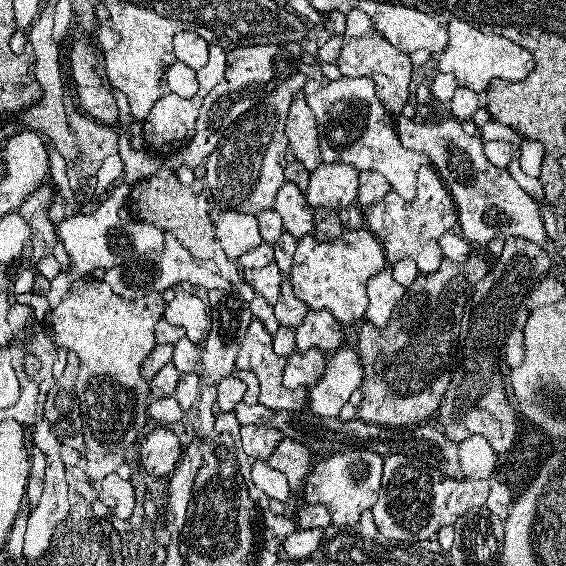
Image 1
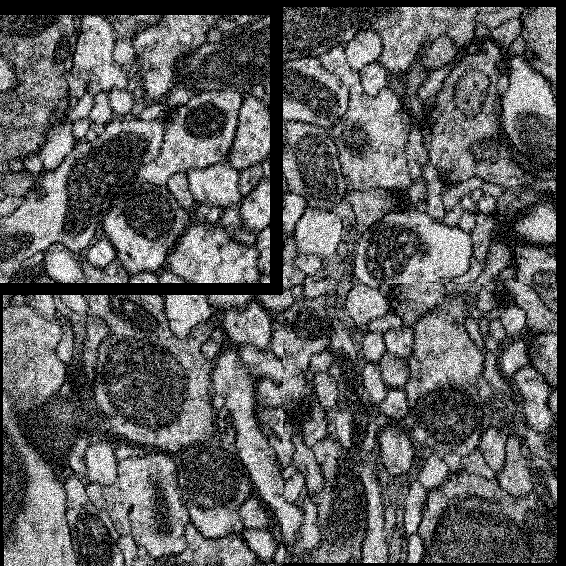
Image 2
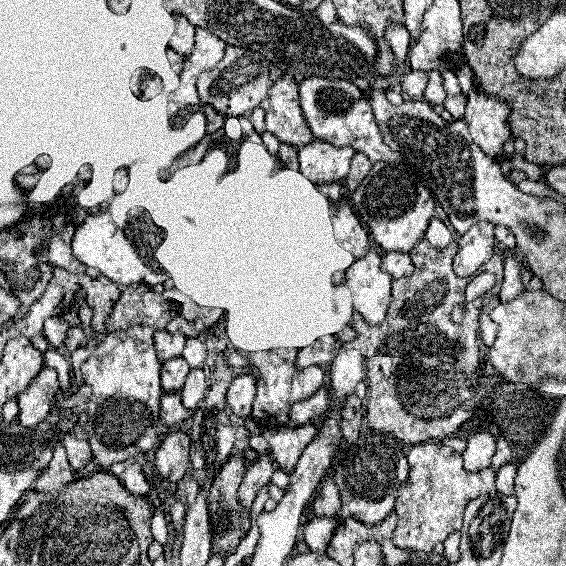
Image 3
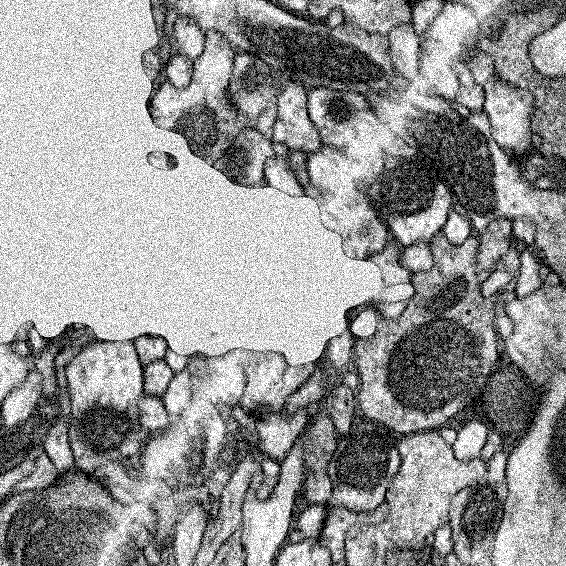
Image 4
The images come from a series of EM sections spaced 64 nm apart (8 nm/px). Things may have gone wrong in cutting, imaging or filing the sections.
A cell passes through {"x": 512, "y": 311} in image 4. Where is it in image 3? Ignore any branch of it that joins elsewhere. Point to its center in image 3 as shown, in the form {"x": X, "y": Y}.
{"x": 539, "y": 337}

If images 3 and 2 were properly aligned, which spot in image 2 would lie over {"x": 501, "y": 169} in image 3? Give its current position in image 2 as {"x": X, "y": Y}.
{"x": 38, "y": 187}

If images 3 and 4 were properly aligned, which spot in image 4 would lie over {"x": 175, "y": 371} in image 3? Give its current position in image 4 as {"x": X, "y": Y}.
{"x": 158, "y": 375}

